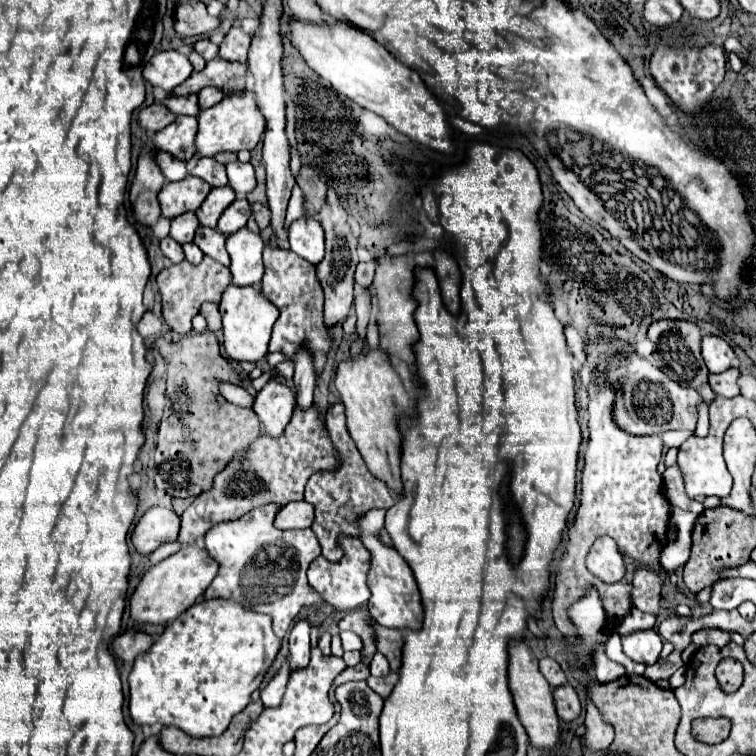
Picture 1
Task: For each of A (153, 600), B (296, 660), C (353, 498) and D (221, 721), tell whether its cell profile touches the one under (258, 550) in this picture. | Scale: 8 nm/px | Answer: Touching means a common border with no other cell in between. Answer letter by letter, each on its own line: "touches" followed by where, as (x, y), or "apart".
A: touches (217, 570)
B: touches (292, 624)
C: touches (317, 539)
D: touches (248, 609)

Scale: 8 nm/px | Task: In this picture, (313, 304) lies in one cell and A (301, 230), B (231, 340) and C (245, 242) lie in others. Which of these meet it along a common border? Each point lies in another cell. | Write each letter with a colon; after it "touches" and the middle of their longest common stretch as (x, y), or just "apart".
A: touches (302, 257)
B: touches (276, 319)
C: touches (263, 265)

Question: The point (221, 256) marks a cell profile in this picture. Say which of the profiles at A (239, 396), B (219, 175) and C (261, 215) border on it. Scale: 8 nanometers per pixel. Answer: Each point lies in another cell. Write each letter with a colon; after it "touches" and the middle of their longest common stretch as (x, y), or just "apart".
A: apart
B: apart
C: apart

